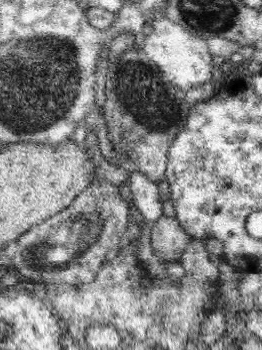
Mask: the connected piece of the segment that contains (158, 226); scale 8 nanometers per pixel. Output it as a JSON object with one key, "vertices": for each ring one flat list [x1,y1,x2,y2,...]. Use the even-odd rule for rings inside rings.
{"vertices":[[163,215,152,224,153,251,162,262,179,263,184,248,191,239,192,237,185,232,177,217]]}

